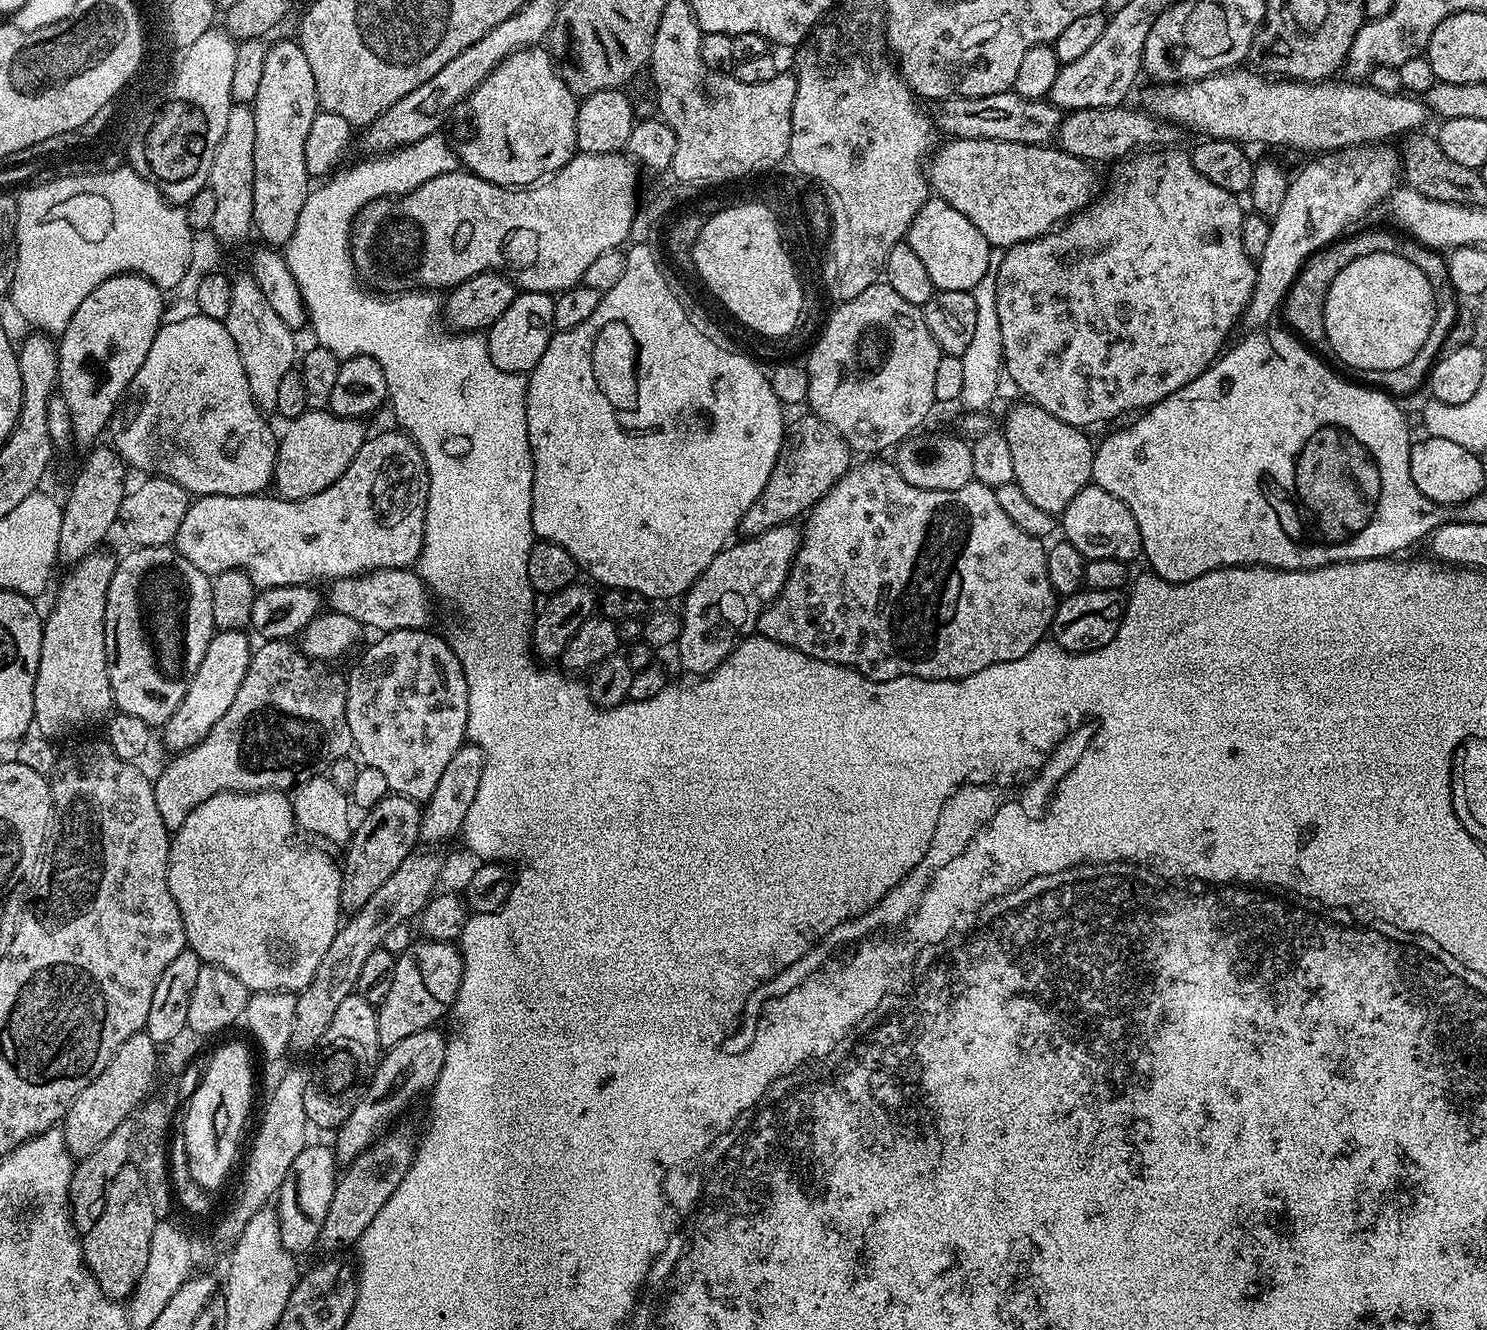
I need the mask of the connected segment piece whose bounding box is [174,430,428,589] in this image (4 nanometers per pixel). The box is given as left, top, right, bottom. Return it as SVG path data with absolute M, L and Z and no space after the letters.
M403 430L396 432L380 432L377 436L369 435L364 444L358 450L354 462L346 466L346 474L338 478L326 490L314 494L310 498L301 500L286 500L279 495L257 494L255 496L202 496L193 499L186 510L186 518L182 518L182 526L178 526L178 534L174 541L174 547L186 562L194 562L198 570L202 570L209 578L215 578L219 572L239 568L252 579L257 589L273 588L274 586L290 586L291 584L311 585L312 580L325 580L331 582L340 580L346 576L358 576L361 572L377 572L380 568L408 568L415 565L420 558L422 542L424 541L424 519L426 518L426 506L428 505L428 467L424 461L424 455L416 441Z

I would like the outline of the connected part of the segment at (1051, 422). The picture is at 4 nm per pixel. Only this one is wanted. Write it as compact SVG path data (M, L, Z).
M1016 402L1009 408L1012 409L1002 431L1006 442L1010 442L1010 455L1014 457L1014 483L1034 506L1053 514L1063 513L1070 498L1074 498L1078 490L1087 488L1092 479L1094 444L1088 441L1089 433L1063 424L1050 410L1042 410L1042 406L1031 402Z

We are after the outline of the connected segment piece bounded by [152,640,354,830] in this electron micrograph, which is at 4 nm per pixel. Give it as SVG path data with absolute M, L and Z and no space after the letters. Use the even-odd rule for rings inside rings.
M264 640L263 643L253 651L252 661L246 670L246 678L242 678L242 687L238 689L238 695L234 698L234 703L226 709L226 714L222 714L222 718L218 718L218 722L214 722L214 730L210 730L210 734L206 734L206 738L202 738L202 742L198 742L198 746L187 748L185 752L173 755L172 761L165 766L160 772L160 777L155 777L152 789L154 790L154 802L158 802L158 814L162 814L162 822L170 830L178 829L182 826L182 822L186 822L189 814L199 806L202 802L206 802L206 798L214 798L214 794L219 792L266 792L269 790L292 790L298 784L305 784L312 776L318 776L329 771L332 763L338 759L349 755L353 751L354 745L352 735L350 734L350 726L346 722L346 714L344 713L344 685L345 681L340 680L332 672L327 672L327 667L321 666L314 662L311 657L305 656L295 643L286 640Z

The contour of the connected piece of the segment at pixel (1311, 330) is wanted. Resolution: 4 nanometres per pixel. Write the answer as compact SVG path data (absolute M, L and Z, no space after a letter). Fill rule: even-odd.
M1368 228L1365 232L1355 232L1341 235L1333 240L1332 243L1326 245L1325 248L1320 248L1309 256L1308 261L1304 263L1304 267L1300 269L1296 279L1289 286L1288 293L1284 295L1282 317L1284 316L1285 322L1283 321L1283 323L1303 343L1316 350L1320 350L1320 347L1323 349L1328 343L1326 330L1324 329L1324 303L1328 298L1328 291L1337 274L1342 270L1346 270L1346 266L1350 266L1350 262L1354 262L1358 258L1366 258L1366 254L1399 252L1402 258L1412 260L1426 274L1426 278L1436 294L1436 321L1430 330L1430 338L1426 338L1422 350L1418 350L1418 354L1414 358L1410 358L1410 362L1406 362L1406 366L1402 366L1398 374L1366 372L1363 373L1362 380L1365 385L1377 390L1383 390L1393 397L1408 396L1411 392L1416 392L1419 388L1422 388L1422 385L1427 381L1433 364L1436 363L1442 349L1445 347L1443 344L1447 342L1448 335L1451 334L1452 327L1456 324L1456 300L1458 301L1458 294L1450 282L1448 262L1437 249L1426 248L1416 242L1403 244L1394 233L1383 232L1380 228Z

